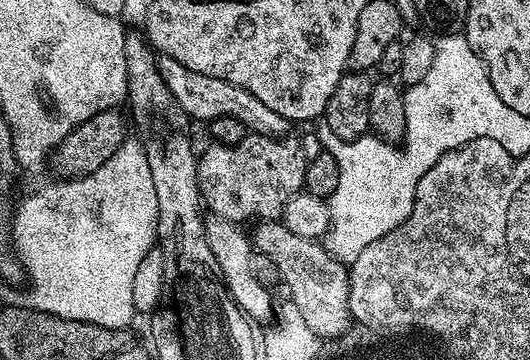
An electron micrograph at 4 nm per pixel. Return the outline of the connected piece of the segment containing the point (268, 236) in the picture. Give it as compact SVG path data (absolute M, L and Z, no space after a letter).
M260 219L251 230L252 247L271 258L284 282L292 306L320 339L333 340L348 331L351 317L348 312L348 267L337 261L316 239L298 236L278 219Z

